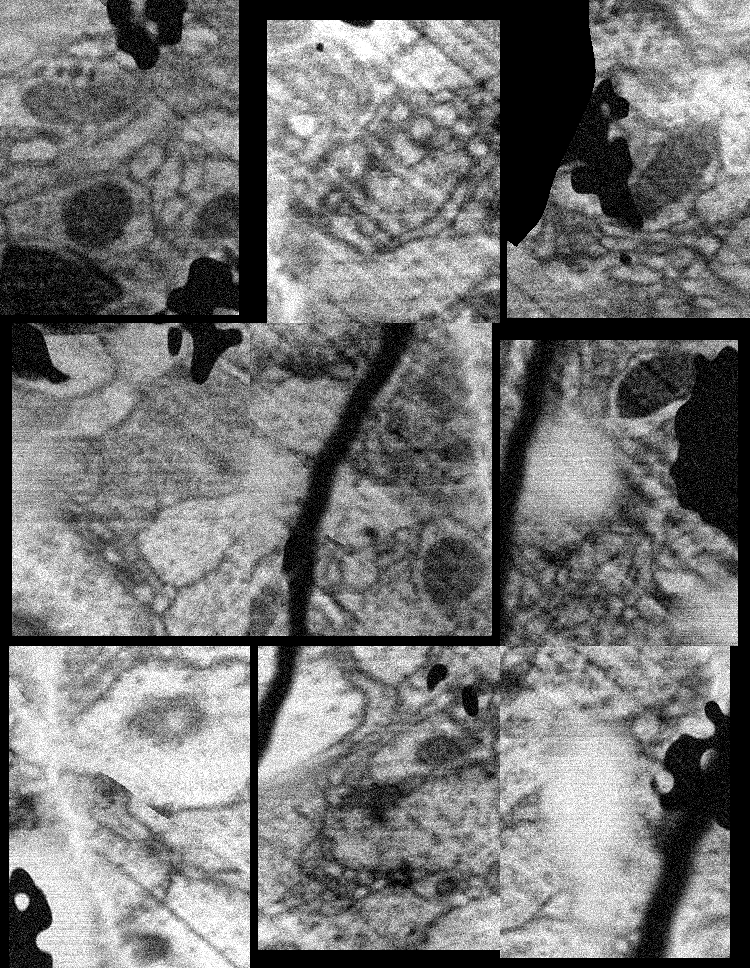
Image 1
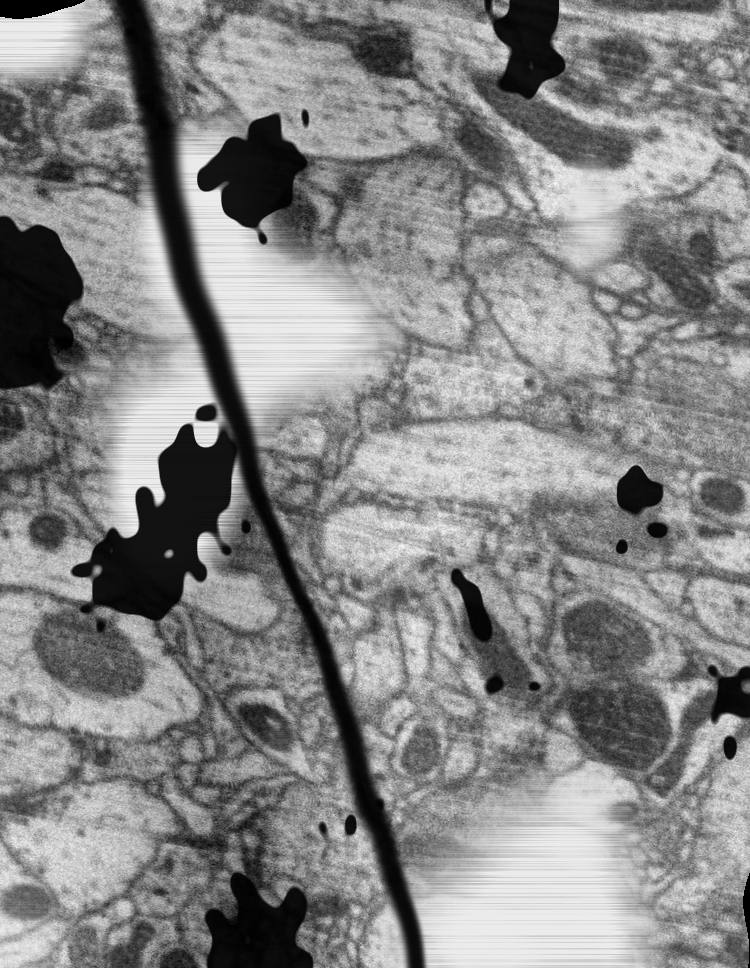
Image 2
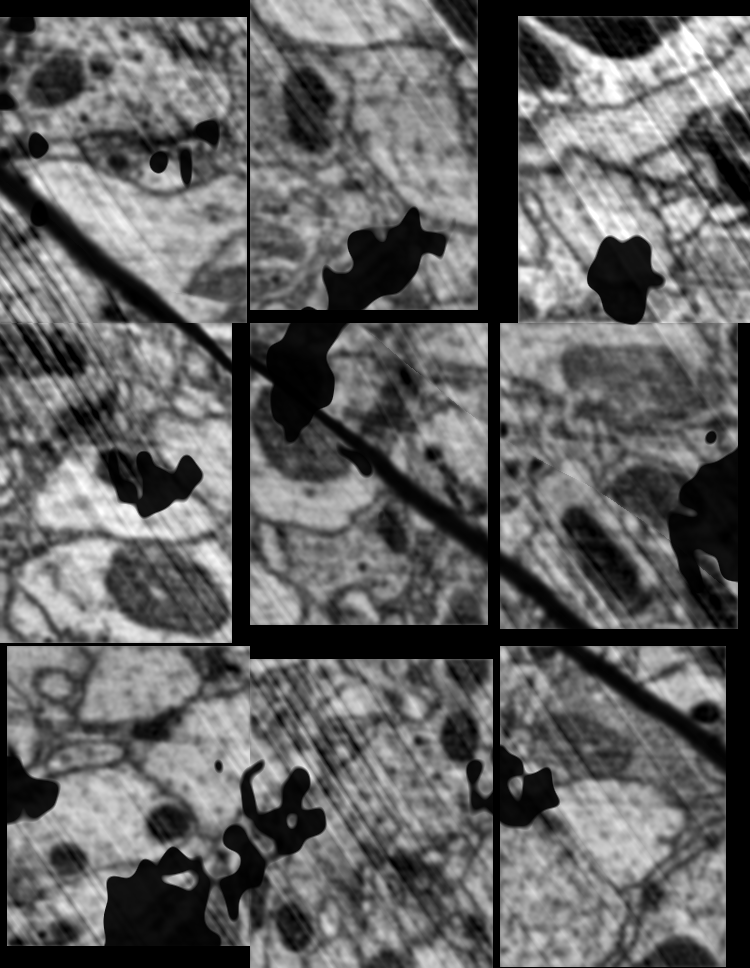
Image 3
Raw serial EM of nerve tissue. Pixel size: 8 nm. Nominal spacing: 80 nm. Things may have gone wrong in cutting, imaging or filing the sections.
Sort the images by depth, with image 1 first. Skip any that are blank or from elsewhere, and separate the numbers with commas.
1, 2, 3

